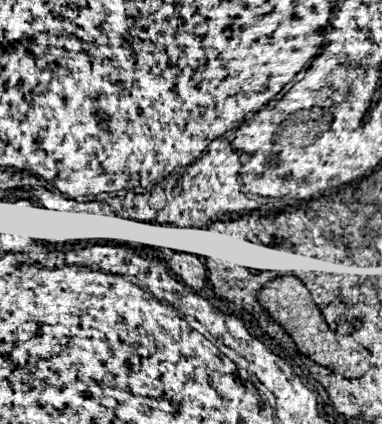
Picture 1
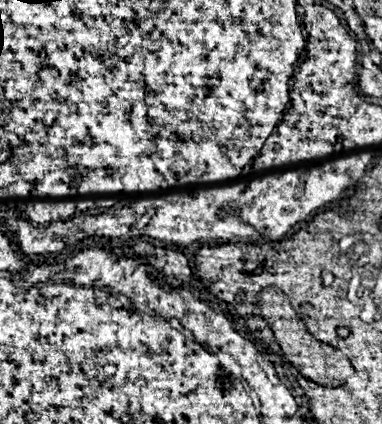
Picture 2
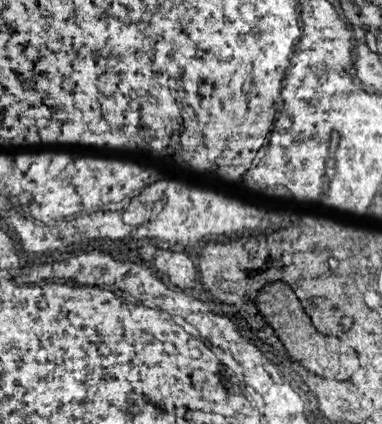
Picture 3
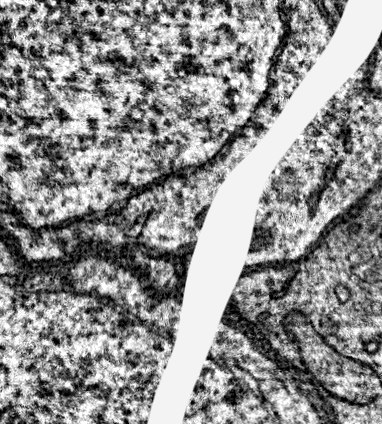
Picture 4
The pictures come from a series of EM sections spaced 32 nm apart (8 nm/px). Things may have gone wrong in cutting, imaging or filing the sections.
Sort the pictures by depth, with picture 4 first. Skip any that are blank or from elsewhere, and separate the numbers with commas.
4, 2, 3, 1

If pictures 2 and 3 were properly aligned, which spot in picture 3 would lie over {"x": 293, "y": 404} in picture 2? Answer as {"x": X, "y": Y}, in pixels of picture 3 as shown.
{"x": 297, "y": 404}

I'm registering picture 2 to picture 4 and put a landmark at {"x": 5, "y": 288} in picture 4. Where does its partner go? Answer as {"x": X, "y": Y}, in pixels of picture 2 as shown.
{"x": 8, "y": 283}

